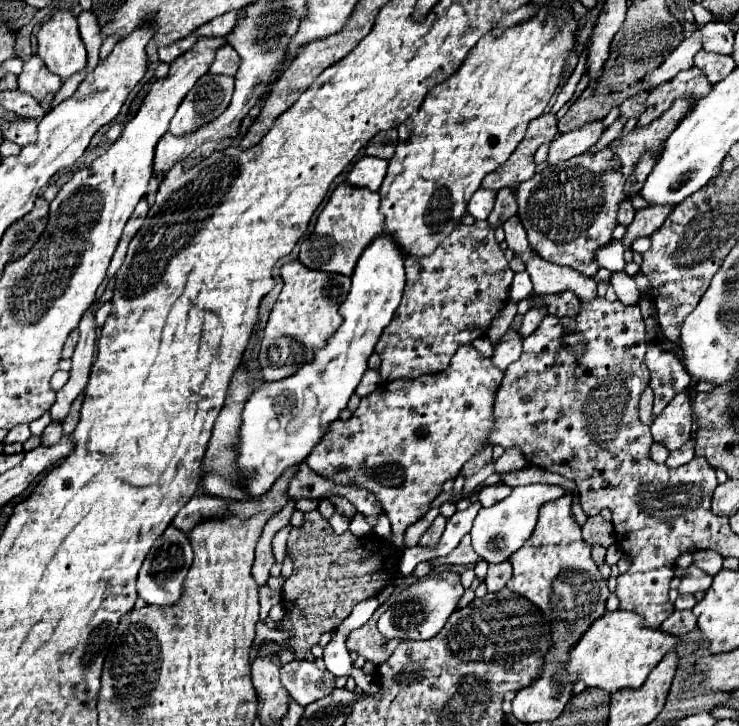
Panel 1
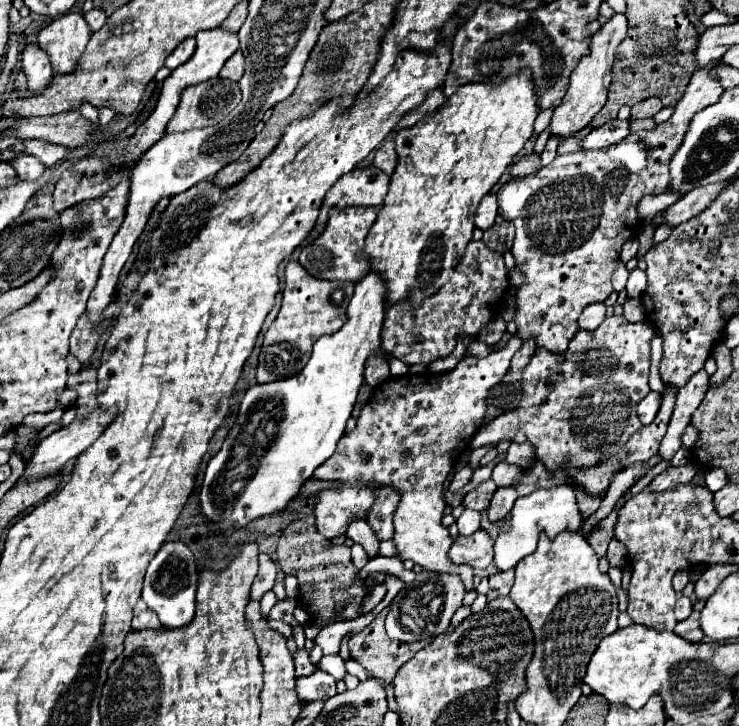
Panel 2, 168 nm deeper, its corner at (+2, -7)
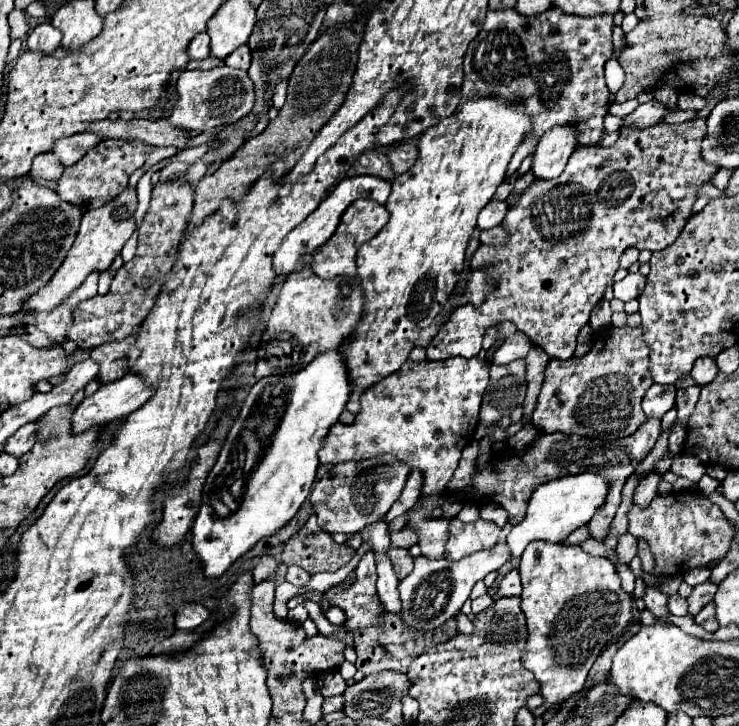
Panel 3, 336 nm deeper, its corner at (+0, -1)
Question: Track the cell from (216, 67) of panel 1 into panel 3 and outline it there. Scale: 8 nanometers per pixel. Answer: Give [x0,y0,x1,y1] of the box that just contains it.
[225,45,251,71]

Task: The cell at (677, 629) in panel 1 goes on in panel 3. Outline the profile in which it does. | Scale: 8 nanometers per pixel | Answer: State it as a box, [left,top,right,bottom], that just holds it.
[693,603,719,631]

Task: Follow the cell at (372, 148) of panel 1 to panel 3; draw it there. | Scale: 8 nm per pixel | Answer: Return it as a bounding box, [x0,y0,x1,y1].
[387,143,417,175]

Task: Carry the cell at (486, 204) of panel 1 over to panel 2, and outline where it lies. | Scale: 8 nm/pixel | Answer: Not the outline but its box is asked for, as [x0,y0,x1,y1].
[475,193,497,231]

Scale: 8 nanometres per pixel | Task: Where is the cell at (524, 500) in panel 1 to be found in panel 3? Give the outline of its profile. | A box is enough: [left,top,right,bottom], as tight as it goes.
[507,473,609,559]

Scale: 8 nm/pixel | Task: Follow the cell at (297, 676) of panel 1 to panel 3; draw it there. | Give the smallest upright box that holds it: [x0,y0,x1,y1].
[317,671,347,697]

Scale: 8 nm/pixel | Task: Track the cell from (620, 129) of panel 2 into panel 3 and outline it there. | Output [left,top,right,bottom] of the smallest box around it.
[619,101,665,131]

